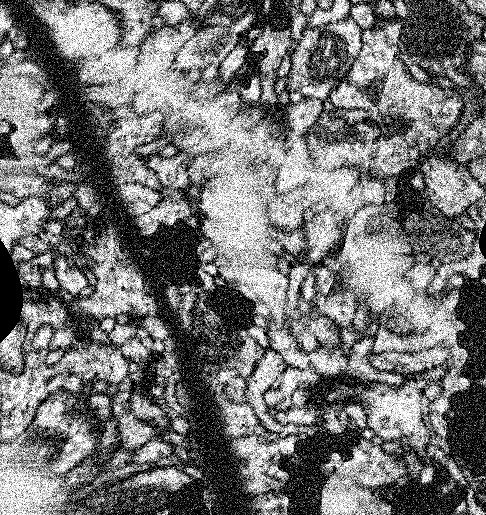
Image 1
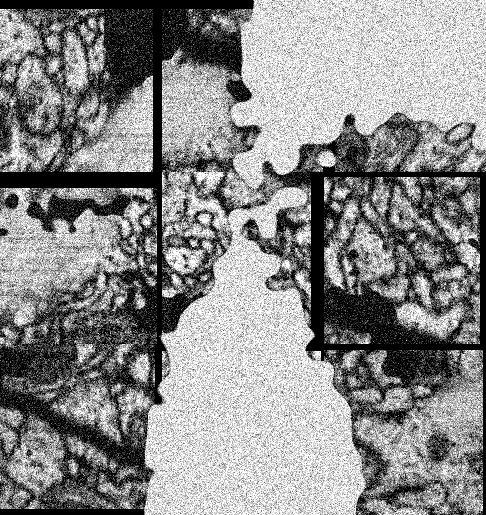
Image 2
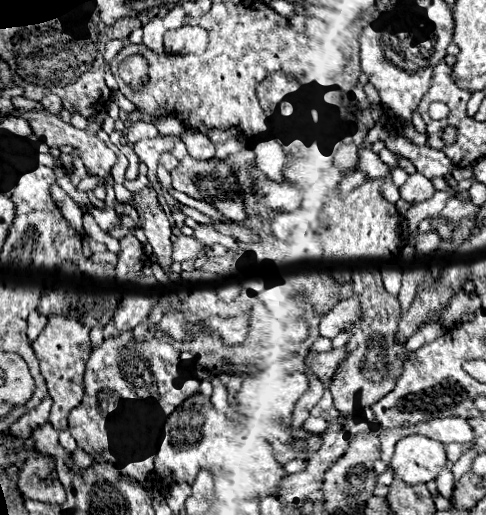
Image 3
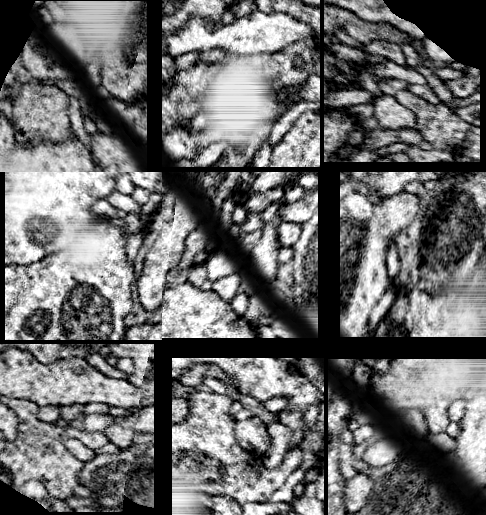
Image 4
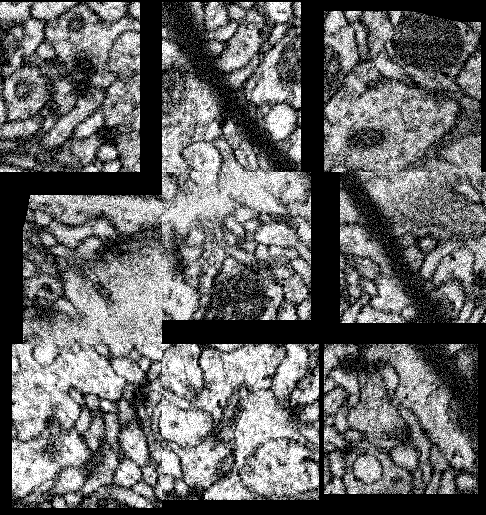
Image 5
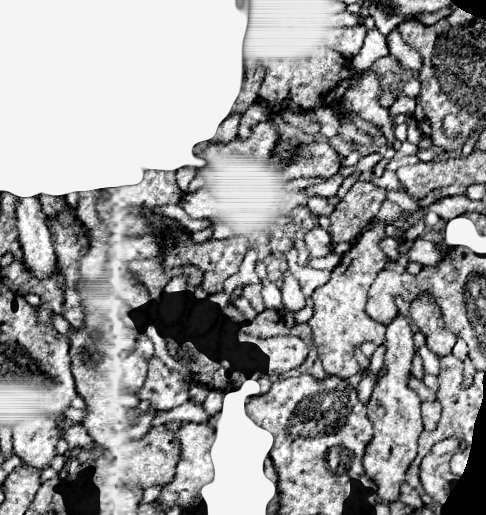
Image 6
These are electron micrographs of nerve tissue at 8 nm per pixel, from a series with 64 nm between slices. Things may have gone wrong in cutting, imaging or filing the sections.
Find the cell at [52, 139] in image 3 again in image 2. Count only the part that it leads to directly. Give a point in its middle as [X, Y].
[106, 254]

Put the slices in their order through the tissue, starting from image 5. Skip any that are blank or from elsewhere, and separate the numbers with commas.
5, 1, 2, 3, 6, 4

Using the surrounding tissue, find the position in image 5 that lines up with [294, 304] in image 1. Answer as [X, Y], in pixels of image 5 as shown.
[344, 295]

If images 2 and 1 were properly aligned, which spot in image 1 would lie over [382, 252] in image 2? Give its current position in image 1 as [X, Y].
[260, 35]

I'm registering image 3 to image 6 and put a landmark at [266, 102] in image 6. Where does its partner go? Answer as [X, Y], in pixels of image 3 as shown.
[252, 126]

